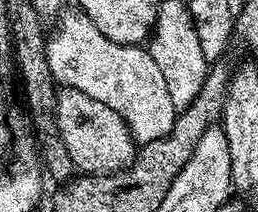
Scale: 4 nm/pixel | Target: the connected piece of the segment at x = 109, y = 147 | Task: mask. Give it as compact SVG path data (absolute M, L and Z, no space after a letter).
M61 87L57 91L57 124L77 173L86 176L114 174L129 167L136 158L138 144L132 139L128 123L110 110L110 106L84 96L78 90Z

